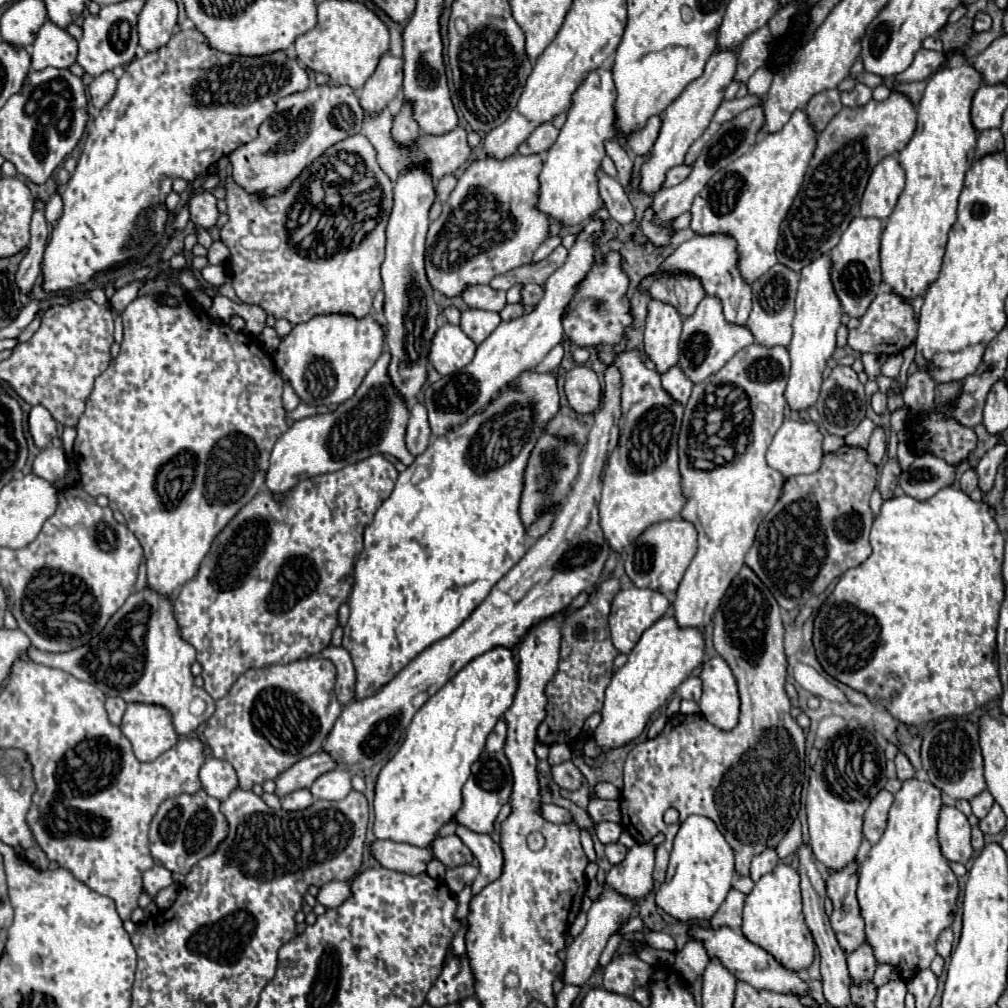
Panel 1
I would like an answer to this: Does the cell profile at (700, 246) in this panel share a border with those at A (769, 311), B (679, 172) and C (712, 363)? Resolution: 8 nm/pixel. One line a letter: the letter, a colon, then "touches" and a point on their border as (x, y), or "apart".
A: touches (751, 304)
B: apart
C: touches (723, 310)

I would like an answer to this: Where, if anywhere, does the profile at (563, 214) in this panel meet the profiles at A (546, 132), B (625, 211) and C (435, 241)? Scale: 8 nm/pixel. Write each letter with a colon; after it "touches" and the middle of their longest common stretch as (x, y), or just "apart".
A: touches (553, 143)
B: touches (598, 188)
C: touches (539, 189)

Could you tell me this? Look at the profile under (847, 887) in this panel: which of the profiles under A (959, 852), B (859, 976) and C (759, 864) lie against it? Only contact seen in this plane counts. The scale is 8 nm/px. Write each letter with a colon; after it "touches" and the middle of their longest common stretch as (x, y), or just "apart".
A: apart
B: touches (856, 948)
C: apart

